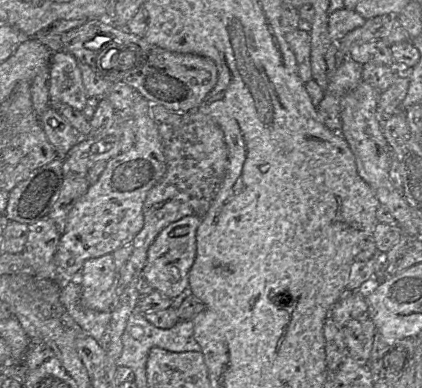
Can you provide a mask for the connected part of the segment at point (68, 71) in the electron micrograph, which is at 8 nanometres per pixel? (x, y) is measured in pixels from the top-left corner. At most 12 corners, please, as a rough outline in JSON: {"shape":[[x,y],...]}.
{"shape":[[51,56],[49,106],[83,111],[88,96],[77,59]]}

